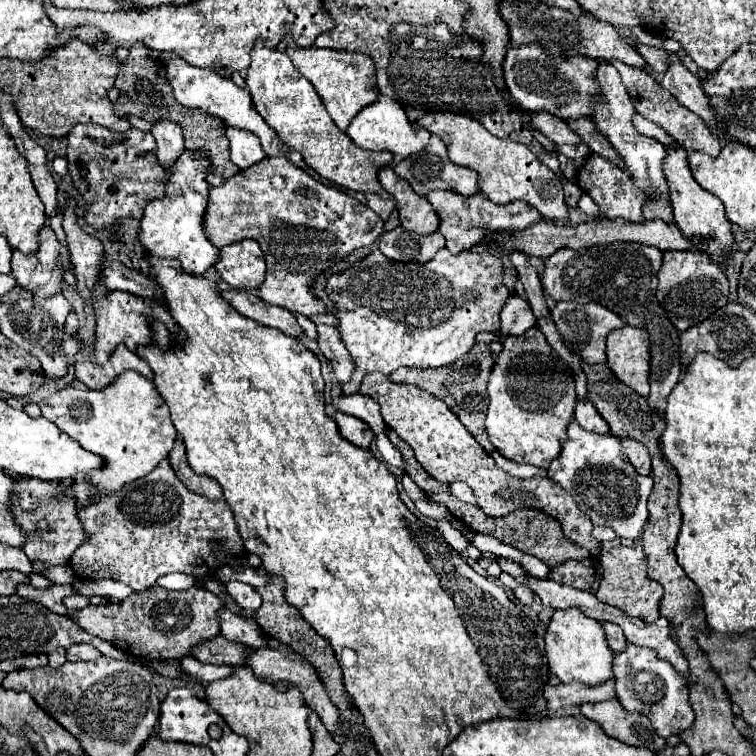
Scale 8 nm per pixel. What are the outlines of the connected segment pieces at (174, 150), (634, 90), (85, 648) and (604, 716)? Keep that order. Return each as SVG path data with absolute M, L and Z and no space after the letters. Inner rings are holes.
M154 122L152 136L156 140L158 162L162 162L164 168L170 168L184 150L184 138L180 126L176 122Z
M614 60L612 64L618 68L618 72L622 76L622 82L624 82L624 86L626 86L630 98L632 98L632 104L634 104L634 108L636 108L636 112L640 116L644 116L644 118L652 120L654 124L662 126L688 152L702 150L702 152L706 152L710 156L718 156L720 154L722 144L720 144L718 138L714 138L714 134L710 134L710 130L706 130L706 124L698 116L690 114L690 110L686 110L686 106L678 104L678 100L674 96L666 94L666 90L662 90L662 86L648 72L638 70L634 66L628 66L628 64L622 64L618 60Z
M76 644L76 646L72 646L72 648L68 648L68 660L84 660L84 662L88 662L88 660L98 660L102 654L94 648L94 646L90 646L90 644Z
M616 698L598 704L582 704L580 710L586 718L598 722L608 736L628 746L642 746L654 754L660 754L660 750L666 746L666 738L660 738L654 732L646 716L626 712Z

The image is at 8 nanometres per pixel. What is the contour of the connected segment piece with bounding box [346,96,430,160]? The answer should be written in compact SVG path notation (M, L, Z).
M378 96L378 100L370 106L366 106L362 112L356 114L356 118L350 122L346 134L352 138L352 142L364 150L388 150L396 158L408 158L410 154L418 154L426 148L426 142L430 140L428 130L414 130L406 112L398 102L386 96Z

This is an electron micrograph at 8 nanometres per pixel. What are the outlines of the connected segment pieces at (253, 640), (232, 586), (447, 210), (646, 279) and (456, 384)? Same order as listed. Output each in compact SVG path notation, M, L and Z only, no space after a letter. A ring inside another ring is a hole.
M222 608L218 612L218 622L220 622L220 634L228 640L234 642L242 642L254 648L262 648L266 646L264 638L260 636L260 626L255 622L246 622L244 618L238 618L236 614L228 612L226 608Z
M238 580L228 582L228 584L226 584L226 592L228 592L244 610L252 610L252 612L254 612L254 610L258 610L260 604L262 604L260 594L258 594L252 586L242 584L242 582L238 582Z
M434 190L426 194L426 198L432 204L434 212L440 216L438 232L446 238L446 248L452 254L460 254L462 250L468 250L470 246L482 242L488 236L488 232L502 232L502 230L516 232L516 230L526 230L536 222L542 222L542 214L538 214L538 210L534 210L526 202L510 202L506 206L500 206L484 198L482 194L474 198L466 198L448 190Z
M608 244L586 248L584 252L556 252L544 258L544 272L540 274L542 292L554 302L596 302L616 312L626 324L644 328L650 334L650 396L648 404L656 412L666 410L666 398L680 380L682 364L678 354L678 330L666 318L656 300L656 274L662 264L662 252L658 248L642 244ZM608 260L608 264L604 264Z
M482 332L478 334L474 346L470 348L468 354L464 354L458 362L450 364L450 366L442 366L438 370L396 370L394 374L390 374L390 380L398 382L398 384L414 384L420 386L422 390L430 392L432 396L444 400L448 404L448 408L458 416L458 420L470 430L470 434L476 438L476 442L480 442L490 454L496 450L484 430L484 418L486 418L486 408L488 408L488 394L486 394L486 384L488 384L488 376L492 372L494 366L494 358L490 354L490 342L494 340L492 332Z

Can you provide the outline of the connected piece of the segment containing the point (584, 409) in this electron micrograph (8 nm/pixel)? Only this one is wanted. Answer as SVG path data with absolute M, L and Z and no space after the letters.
M578 400L576 402L574 420L588 432L596 432L596 434L608 434L610 432L606 420L596 412L594 406L590 406L588 400Z

